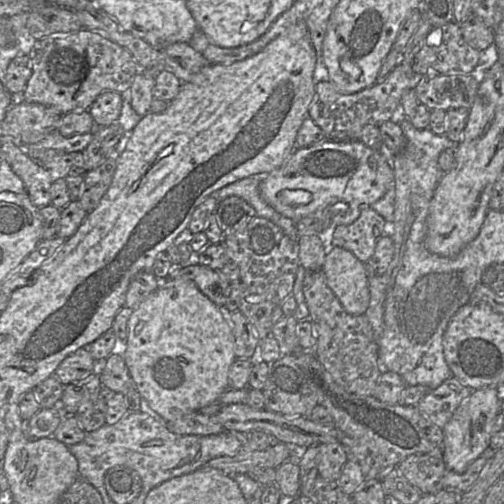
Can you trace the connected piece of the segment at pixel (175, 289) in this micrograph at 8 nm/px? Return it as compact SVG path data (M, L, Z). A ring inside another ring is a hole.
M159 279L158 288L133 310L128 319L124 361L135 388L149 407L165 422L219 401L228 389L228 372L235 355L235 338L230 324L231 312L219 307L188 279Z

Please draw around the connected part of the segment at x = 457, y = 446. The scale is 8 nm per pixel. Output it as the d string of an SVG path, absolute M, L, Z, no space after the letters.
M482 388L472 390L470 396L454 412L442 428L443 460L447 470L464 473L474 460L489 448L494 419L501 411L503 388Z

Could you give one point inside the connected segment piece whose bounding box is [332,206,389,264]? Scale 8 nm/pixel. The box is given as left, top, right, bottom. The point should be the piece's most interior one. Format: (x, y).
(360, 237)

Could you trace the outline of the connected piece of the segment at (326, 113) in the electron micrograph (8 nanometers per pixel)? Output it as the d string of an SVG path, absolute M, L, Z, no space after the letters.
M398 64L382 82L349 95L339 93L329 80L316 82L308 117L322 130L327 140L358 140L365 126L379 126L389 121L399 111L403 94L409 89L415 89L422 77L413 71L411 65Z

